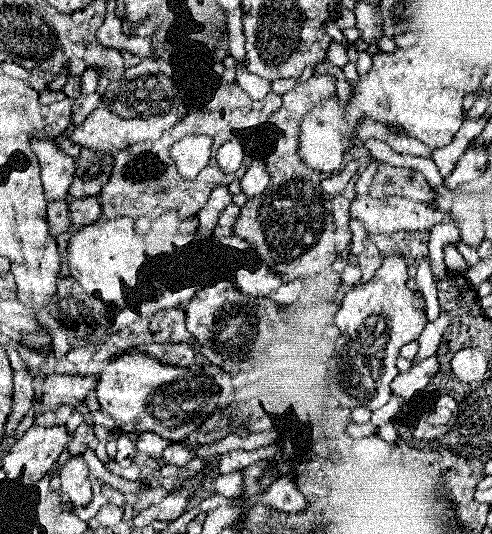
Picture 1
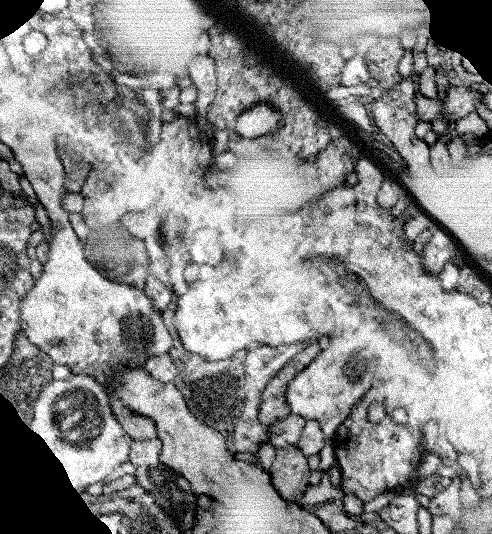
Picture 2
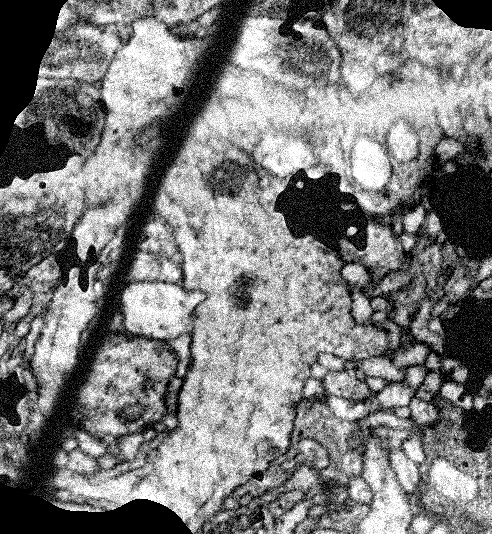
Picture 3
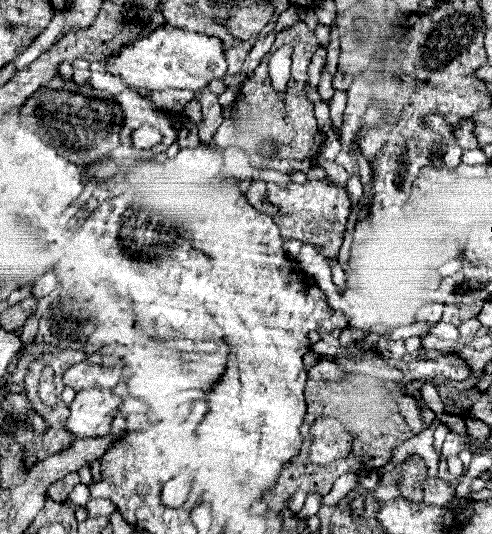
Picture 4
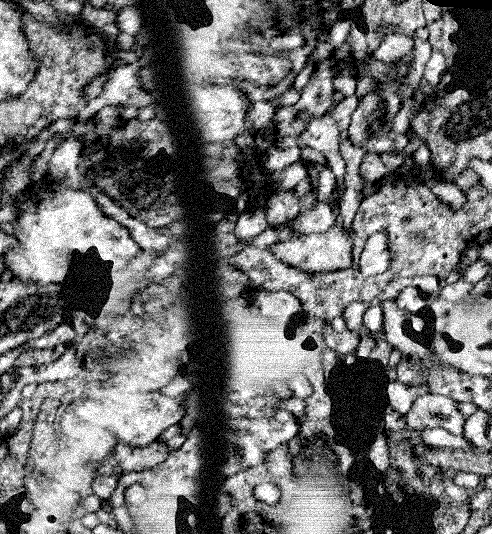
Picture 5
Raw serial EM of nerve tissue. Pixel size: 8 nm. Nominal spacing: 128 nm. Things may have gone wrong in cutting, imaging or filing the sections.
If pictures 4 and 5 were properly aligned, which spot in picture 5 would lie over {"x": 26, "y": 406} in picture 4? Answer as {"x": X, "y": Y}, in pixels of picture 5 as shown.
{"x": 32, "y": 443}

